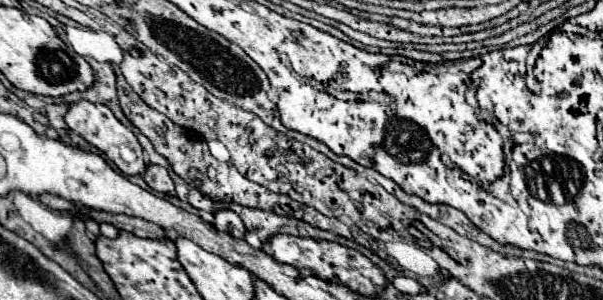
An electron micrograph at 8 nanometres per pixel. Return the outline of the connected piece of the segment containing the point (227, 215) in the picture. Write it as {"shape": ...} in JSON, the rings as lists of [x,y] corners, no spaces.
{"shape":[[[218,211],[218,213],[214,213],[214,219],[216,219],[214,227],[218,231],[228,231],[232,237],[238,237],[238,239],[242,239],[246,235],[246,227],[234,211]]]}

